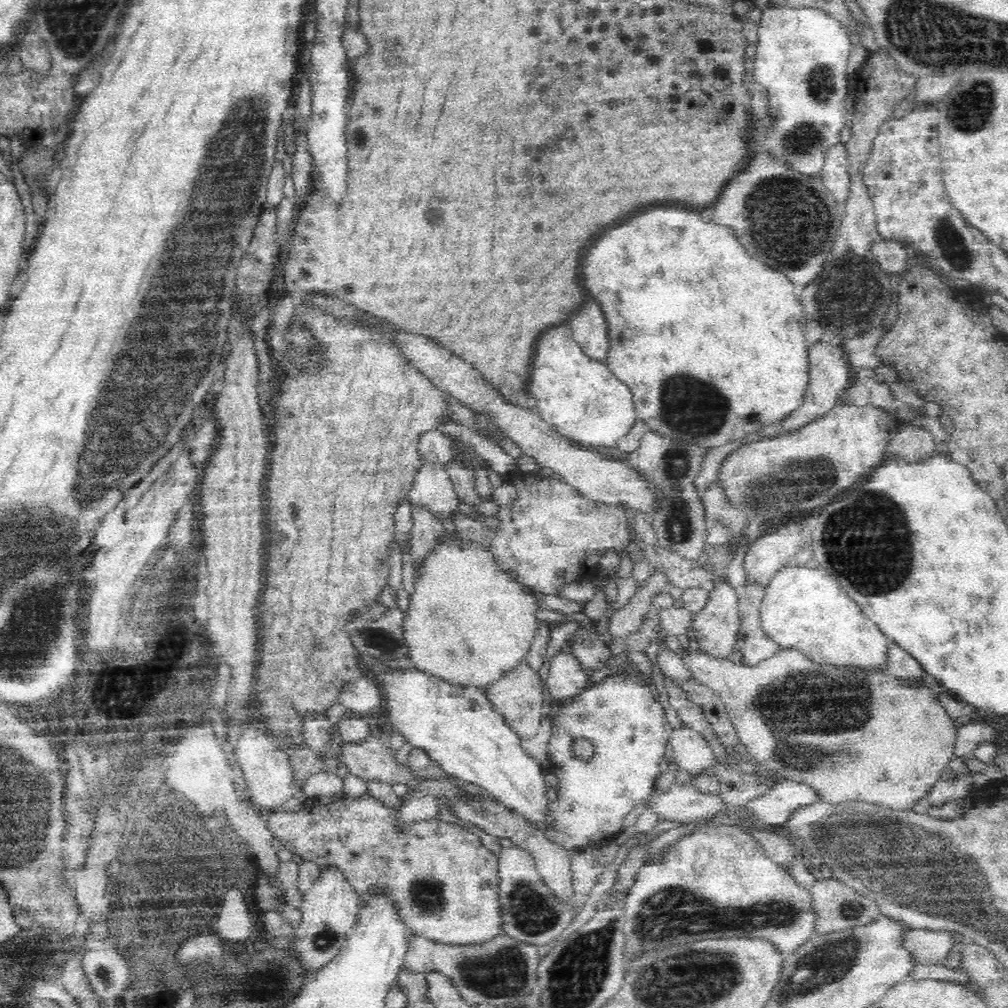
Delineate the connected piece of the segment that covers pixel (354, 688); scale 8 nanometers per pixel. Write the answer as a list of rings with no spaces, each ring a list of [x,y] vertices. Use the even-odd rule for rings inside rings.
[[[371,675],[346,684],[340,694],[340,704],[361,718],[384,707],[384,693],[376,678]]]

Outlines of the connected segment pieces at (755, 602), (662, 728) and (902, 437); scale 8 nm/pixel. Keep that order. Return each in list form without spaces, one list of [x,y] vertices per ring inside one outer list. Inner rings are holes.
[[[759,584],[745,585],[738,599],[740,630],[733,648],[740,652],[740,662],[746,666],[756,666],[781,648],[766,636],[760,626],[759,606],[764,589],[765,586]]]
[[[628,664],[623,672],[592,684],[573,700],[565,700],[561,712],[552,722],[552,736],[547,751],[552,768],[558,772],[558,798],[550,802],[555,826],[546,834],[549,840],[568,852],[575,847],[586,847],[590,838],[604,838],[604,842],[612,842],[616,832],[623,829],[622,823],[629,812],[649,797],[654,781],[660,774],[659,765],[674,728],[666,719],[658,699],[659,691],[652,679],[638,677],[636,674],[640,673],[638,667]],[[574,737],[584,737],[593,743],[594,754],[589,759],[578,759],[572,754],[570,745]]]
[[[902,423],[892,440],[887,442],[884,455],[900,455],[906,461],[919,461],[934,452],[934,437],[928,429]]]

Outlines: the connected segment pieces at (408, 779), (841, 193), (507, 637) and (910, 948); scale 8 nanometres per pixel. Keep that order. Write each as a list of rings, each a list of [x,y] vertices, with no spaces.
[[[370,735],[362,743],[342,743],[338,762],[341,770],[348,768],[349,774],[391,785],[406,784],[409,791],[426,784],[426,779],[418,780],[416,770],[408,762],[398,762],[396,753],[392,747],[384,746],[378,738]]]
[[[840,144],[828,152],[821,177],[828,192],[842,207],[850,196],[850,186],[852,186],[848,156],[844,146],[844,144]]]
[[[444,532],[444,544],[438,544],[434,548],[434,552],[424,560],[424,570],[422,574],[414,575],[415,588],[412,594],[409,596],[408,609],[404,612],[405,618],[405,631],[404,637],[406,637],[406,643],[408,643],[408,649],[410,649],[409,661],[414,666],[414,670],[424,671],[431,675],[438,675],[442,679],[446,679],[449,683],[458,683],[458,685],[472,685],[475,687],[485,688],[491,682],[502,678],[508,671],[512,670],[514,666],[523,656],[528,652],[532,641],[535,639],[536,632],[540,626],[540,622],[535,616],[537,608],[540,608],[534,592],[528,594],[524,590],[524,585],[516,581],[515,576],[511,572],[502,572],[493,561],[493,556],[489,552],[486,552],[485,547],[479,544],[468,544],[468,546],[461,546],[457,541],[455,533]]]
[[[902,929],[901,944],[913,963],[942,965],[954,947],[953,933],[948,930]]]

